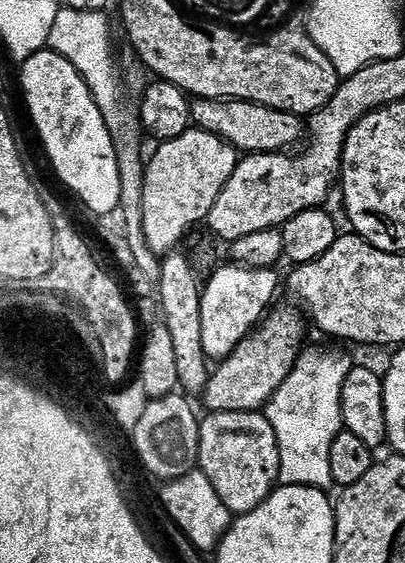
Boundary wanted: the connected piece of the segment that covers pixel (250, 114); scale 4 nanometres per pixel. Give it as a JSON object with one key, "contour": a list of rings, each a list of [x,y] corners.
{"contour":[[[198,99],[192,105],[192,121],[197,128],[216,135],[243,154],[280,153],[304,137],[304,121],[297,113],[285,113],[250,101],[208,101]]]}

